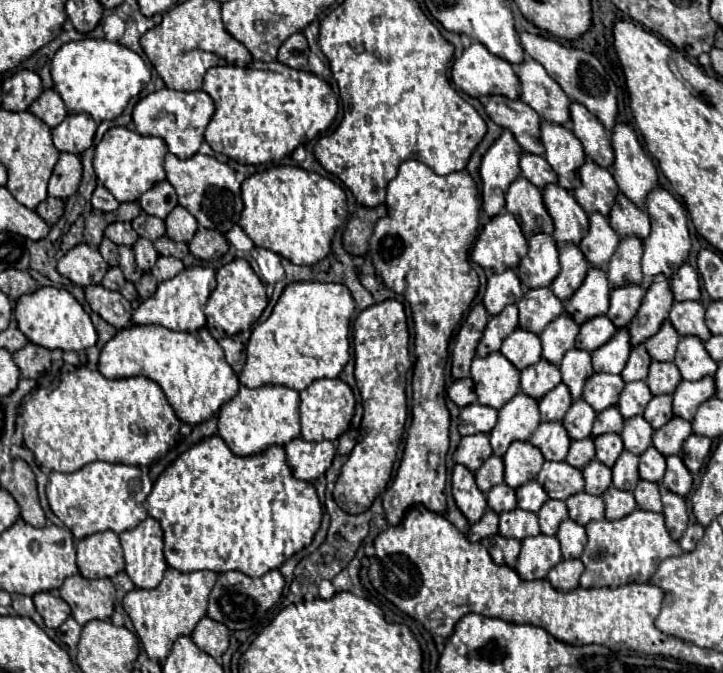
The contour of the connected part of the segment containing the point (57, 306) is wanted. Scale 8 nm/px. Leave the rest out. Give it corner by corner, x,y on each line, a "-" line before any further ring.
41,287
31,295
21,295
15,305
15,317
21,333
39,347
49,351
83,351
97,343
97,331
91,323
91,317
75,301
71,293
57,287

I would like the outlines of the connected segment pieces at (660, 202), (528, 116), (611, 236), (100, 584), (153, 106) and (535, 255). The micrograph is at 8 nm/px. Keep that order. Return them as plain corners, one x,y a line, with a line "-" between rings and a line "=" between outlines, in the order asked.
663,185
649,191
647,201
645,201
645,209
647,209
647,213
653,221
651,231
643,241
645,251
643,251
643,261
641,261
641,265
643,265
643,283
641,283
641,287
647,289
657,273
663,273
665,277
671,277
673,271
689,257
691,239
689,239
687,213
685,213
683,203
679,199
675,199
=
489,95
485,101
485,113
499,123
501,127
509,129
517,143
527,153
543,155
545,147
539,139
539,115
521,99
507,99
503,95
=
593,211
593,213
589,213
589,231
581,239
579,247
581,247
581,251
585,251
585,257
593,267
605,267
607,261
611,259
613,251
617,249
619,239
621,237
611,227
609,217
=
71,575
59,589
63,601
71,607
71,617
85,625
93,619
109,619
115,605
115,585
111,579
85,579
=
161,89
161,91
149,93
135,105
133,123
141,135
161,137
173,155
177,155
179,159
189,159
199,151
203,143
203,133
207,123
211,121
213,111
215,111
213,99
205,91
185,93
185,91
=
537,229
529,237
529,253
517,265
517,275
521,283
529,289
549,285
559,271
559,251
557,243
543,229

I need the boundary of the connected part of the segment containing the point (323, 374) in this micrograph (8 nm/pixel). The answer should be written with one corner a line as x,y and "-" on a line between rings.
289,283
269,319
253,329
239,383
251,389
283,385
303,391
317,379
335,379
349,361
349,321
353,311
353,297
345,285

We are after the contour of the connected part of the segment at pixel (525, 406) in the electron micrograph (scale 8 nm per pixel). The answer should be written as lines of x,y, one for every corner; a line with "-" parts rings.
519,391
511,401
499,409
495,429
489,433
491,447
497,457
503,457
511,441
527,441
541,423
537,399

